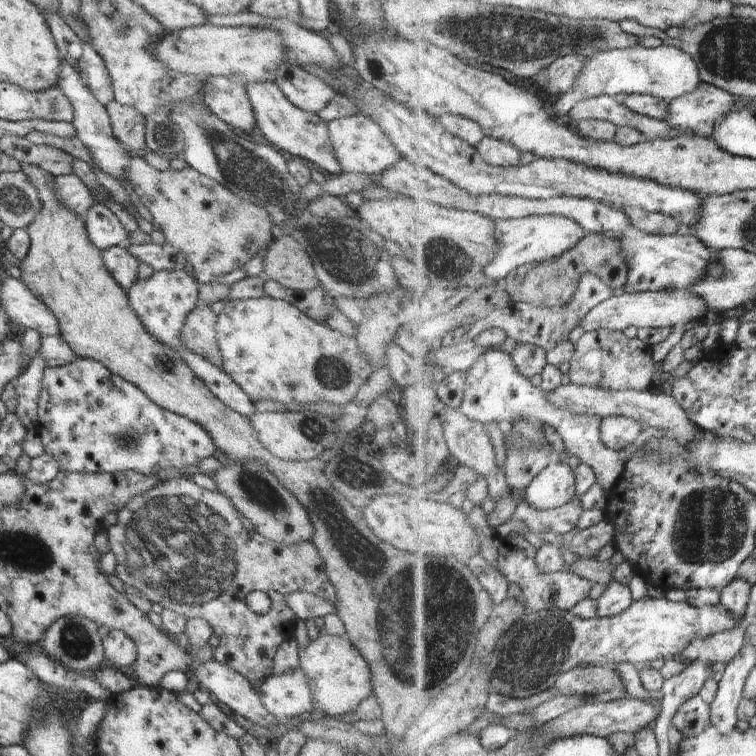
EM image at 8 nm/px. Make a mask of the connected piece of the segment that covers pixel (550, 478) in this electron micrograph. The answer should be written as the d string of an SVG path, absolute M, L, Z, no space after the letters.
M555 458L534 479L523 495L526 502L537 509L555 509L576 498L576 472L560 459Z

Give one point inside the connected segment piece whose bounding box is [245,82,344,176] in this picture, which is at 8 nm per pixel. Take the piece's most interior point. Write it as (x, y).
(300, 133)

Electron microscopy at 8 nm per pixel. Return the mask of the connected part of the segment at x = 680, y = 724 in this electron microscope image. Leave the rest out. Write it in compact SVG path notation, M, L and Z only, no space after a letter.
M700 695L691 698L676 715L674 724L685 737L698 736L712 726L712 705Z

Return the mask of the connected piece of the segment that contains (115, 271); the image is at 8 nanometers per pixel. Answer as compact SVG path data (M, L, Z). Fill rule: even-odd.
M118 245L102 251L102 258L112 278L125 291L136 283L139 260L136 260L125 249L125 245Z

